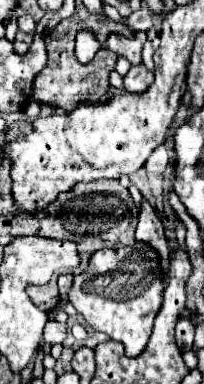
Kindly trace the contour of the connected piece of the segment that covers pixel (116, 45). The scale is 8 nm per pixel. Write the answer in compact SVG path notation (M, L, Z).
M136 32L136 38L120 38L118 34L112 34L112 38L108 38L108 48L120 56L124 56L126 60L130 60L132 64L142 64L140 52L142 46L146 42L146 32Z

